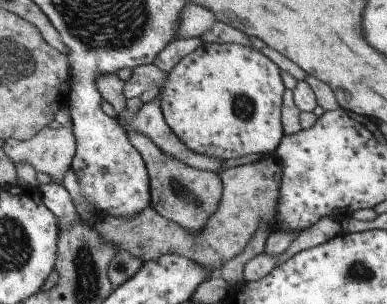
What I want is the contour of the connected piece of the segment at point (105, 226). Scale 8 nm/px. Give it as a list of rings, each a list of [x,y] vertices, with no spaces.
[[[276,152],[269,153],[255,163],[224,169],[220,173],[224,186],[221,205],[209,218],[208,225],[195,234],[187,232],[172,219],[163,217],[152,206],[133,219],[108,216],[108,219],[97,222],[95,229],[106,243],[113,243],[118,252],[128,251],[144,262],[166,254],[184,256],[210,270],[212,276],[214,272],[218,274],[230,258],[244,250],[244,246],[256,234],[262,218],[269,228],[277,230],[277,204],[280,201],[283,172],[284,163]]]

